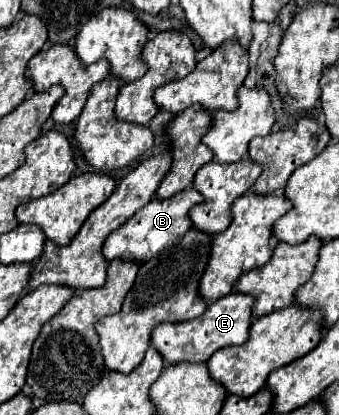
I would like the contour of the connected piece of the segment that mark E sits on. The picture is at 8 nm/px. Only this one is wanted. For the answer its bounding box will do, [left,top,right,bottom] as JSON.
[151,293,253,365]

